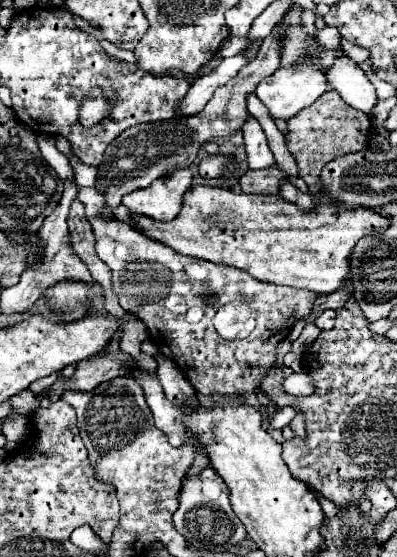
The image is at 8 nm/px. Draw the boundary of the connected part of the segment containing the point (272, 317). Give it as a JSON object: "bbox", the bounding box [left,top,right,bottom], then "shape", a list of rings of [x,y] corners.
{"bbox":[79,188,317,400],"shape":[[[79,188],[79,200],[85,204],[85,218],[97,238],[97,256],[111,268],[113,294],[119,298],[121,308],[147,326],[157,350],[179,366],[197,396],[209,400],[211,396],[257,394],[261,390],[261,378],[277,362],[277,344],[287,338],[299,318],[311,314],[311,304],[317,300],[317,294],[311,290],[263,284],[243,270],[177,254],[165,244],[149,240],[129,224],[113,218],[113,214],[107,212],[103,192],[97,188]]]}

